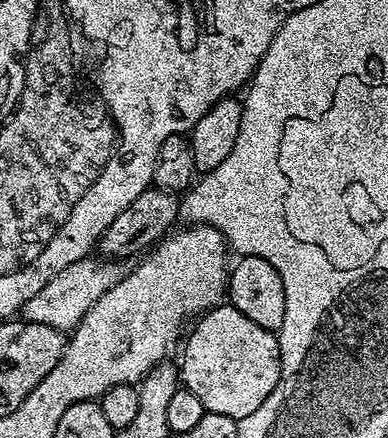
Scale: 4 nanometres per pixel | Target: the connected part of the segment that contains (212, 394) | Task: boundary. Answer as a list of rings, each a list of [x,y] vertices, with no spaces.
[[[229,302],[219,303],[197,321],[194,333],[187,335],[186,349],[182,352],[180,363],[180,380],[206,408],[207,412],[224,414],[233,420],[243,420],[252,410],[256,410],[272,394],[282,369],[282,355],[278,349],[278,337],[275,333],[264,330],[264,326],[256,326],[252,318],[244,318],[240,310],[236,310]]]

